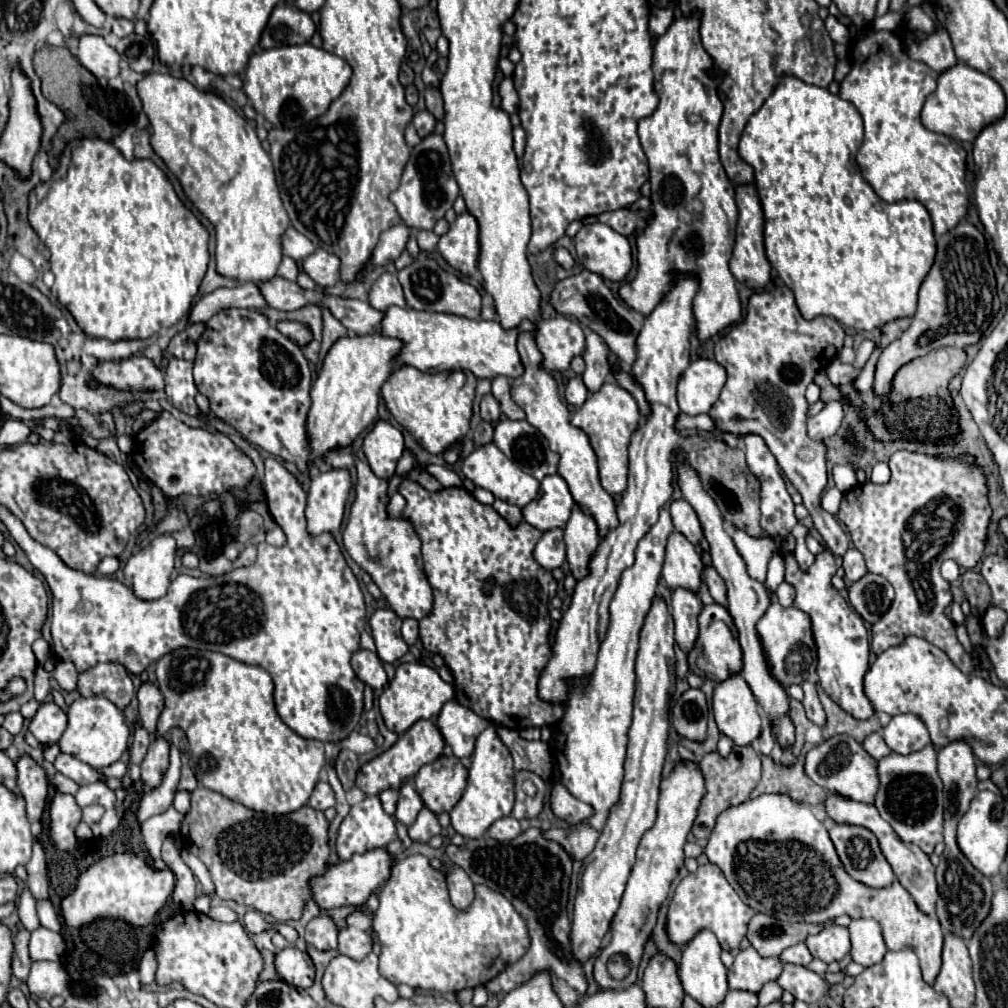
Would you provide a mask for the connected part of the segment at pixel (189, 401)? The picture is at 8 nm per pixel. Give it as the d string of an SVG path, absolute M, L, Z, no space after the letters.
M170 359L170 365L164 371L166 393L172 405L188 415L196 415L198 407L194 403L196 387L192 381L192 363L182 359Z

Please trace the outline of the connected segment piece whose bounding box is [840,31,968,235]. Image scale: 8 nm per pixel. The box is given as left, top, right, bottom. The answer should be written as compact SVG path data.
M870 31L860 39L852 41L852 69L842 81L840 97L850 101L864 119L864 143L858 149L856 161L862 177L870 183L880 199L886 203L896 203L902 199L920 201L934 223L934 233L942 235L954 229L968 211L968 187L966 187L966 151L962 145L946 135L928 131L920 123L920 109L924 99L936 89L936 71L926 63L912 61L902 45L902 39L892 31Z

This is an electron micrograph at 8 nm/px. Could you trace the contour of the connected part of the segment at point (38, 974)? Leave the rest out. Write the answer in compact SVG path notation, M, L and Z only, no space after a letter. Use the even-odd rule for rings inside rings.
M34 961L32 971L28 975L28 989L32 995L42 999L52 999L60 995L68 985L68 973L64 971L62 963L52 961Z

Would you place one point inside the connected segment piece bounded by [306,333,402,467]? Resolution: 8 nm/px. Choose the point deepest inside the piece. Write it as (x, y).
(345, 396)

